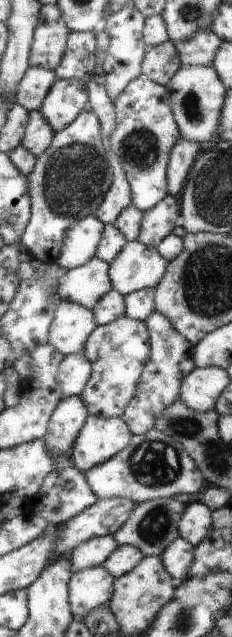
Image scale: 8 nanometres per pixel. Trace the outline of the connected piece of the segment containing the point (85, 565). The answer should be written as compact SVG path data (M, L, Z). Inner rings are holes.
M113 534L93 538L93 540L89 540L86 544L81 544L81 546L71 554L74 572L105 565L105 562L110 560L119 546L119 541Z

